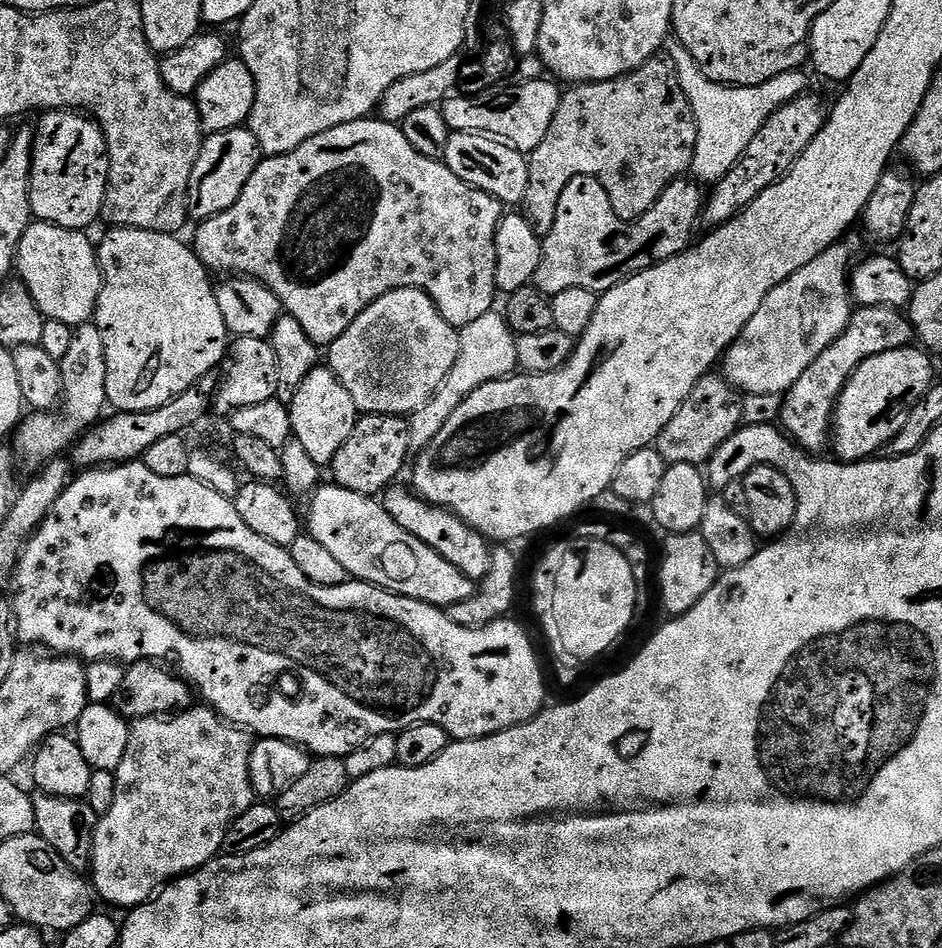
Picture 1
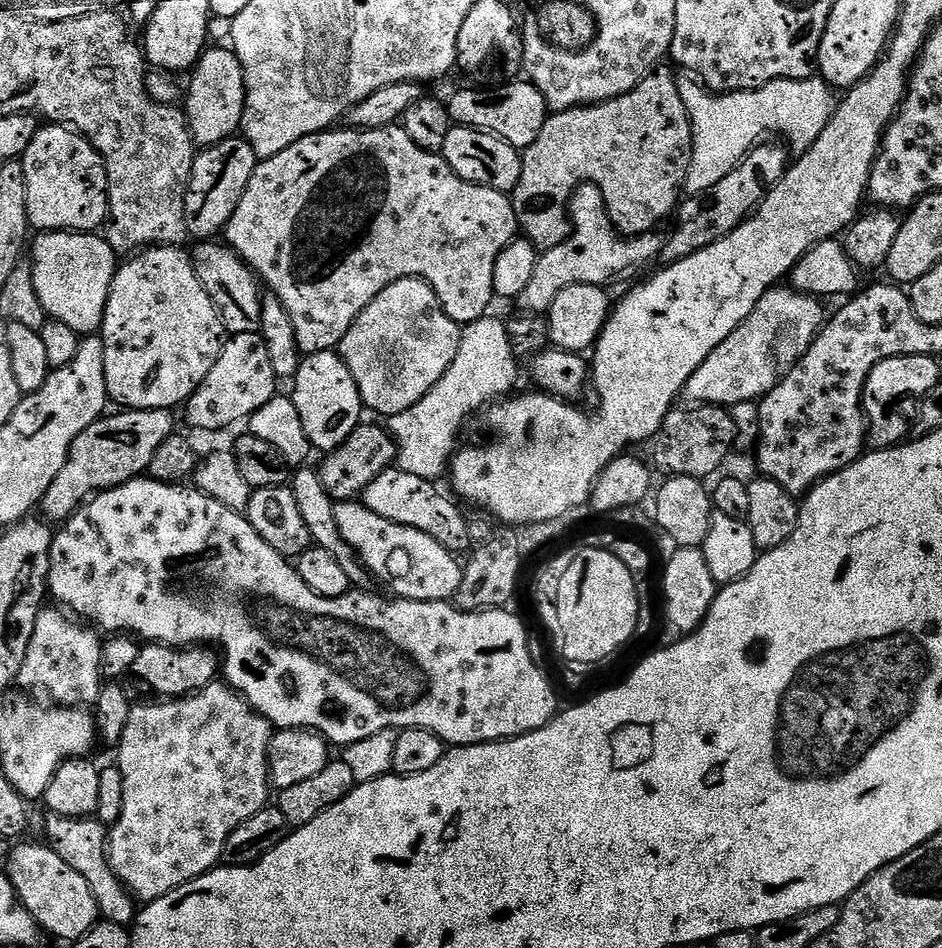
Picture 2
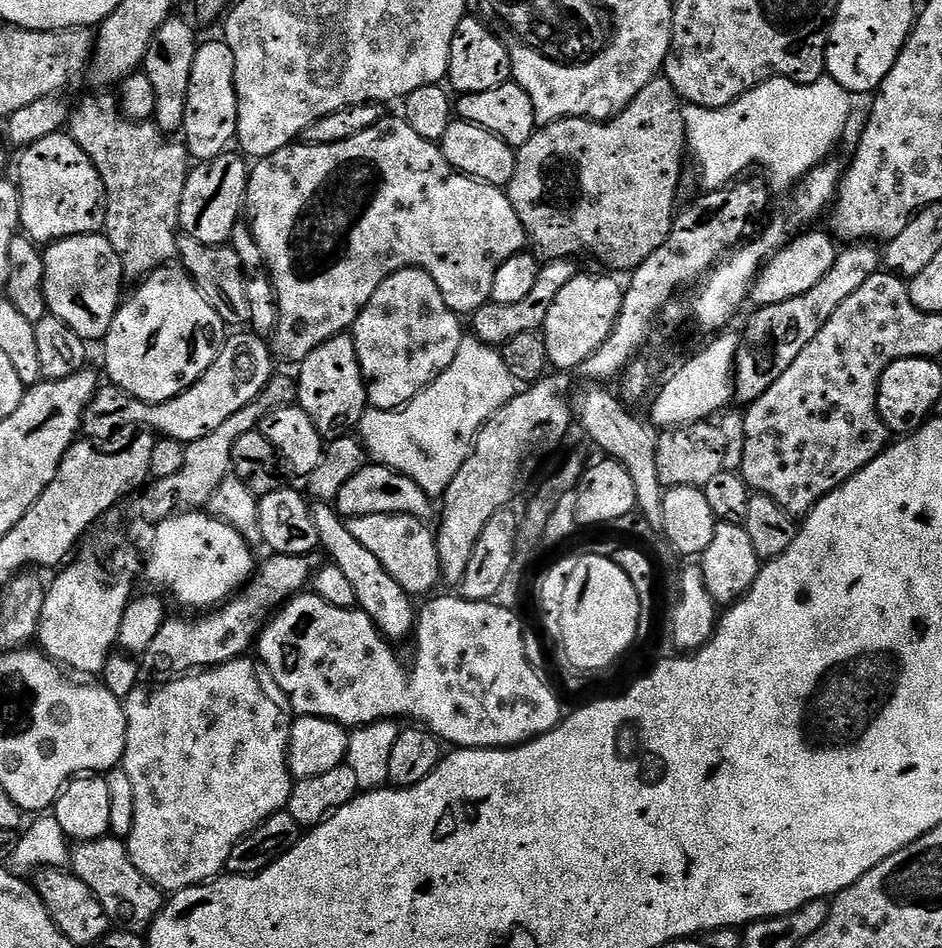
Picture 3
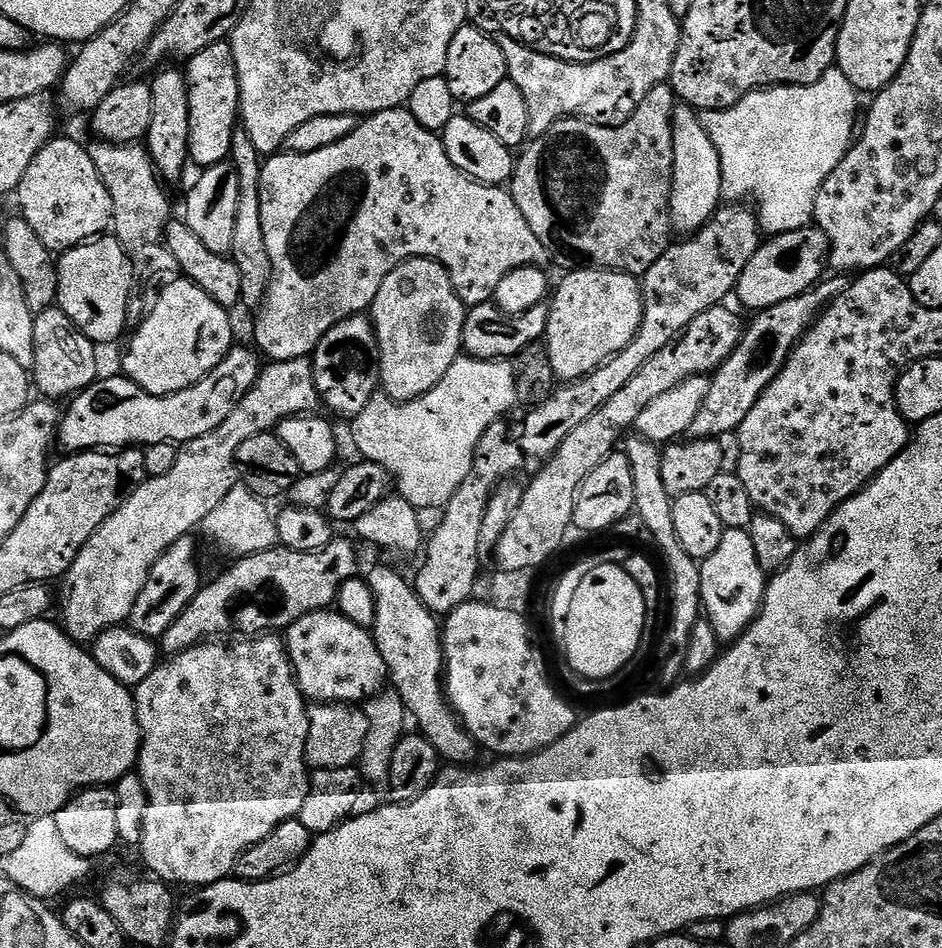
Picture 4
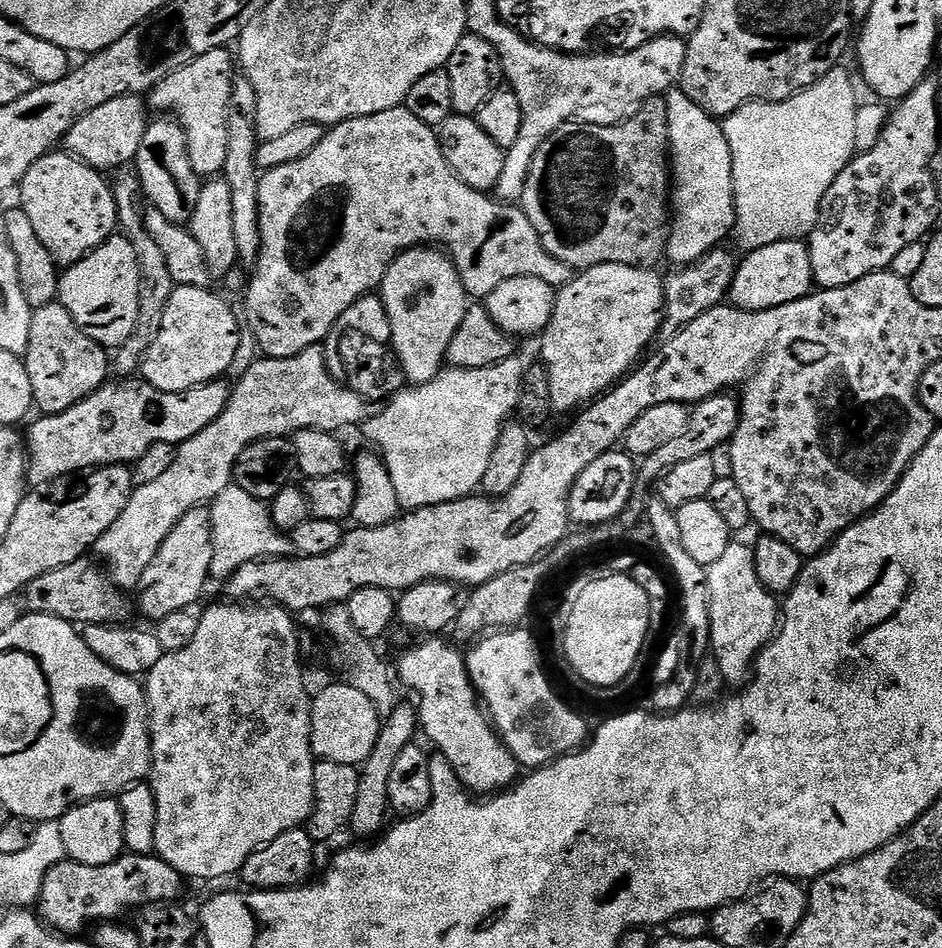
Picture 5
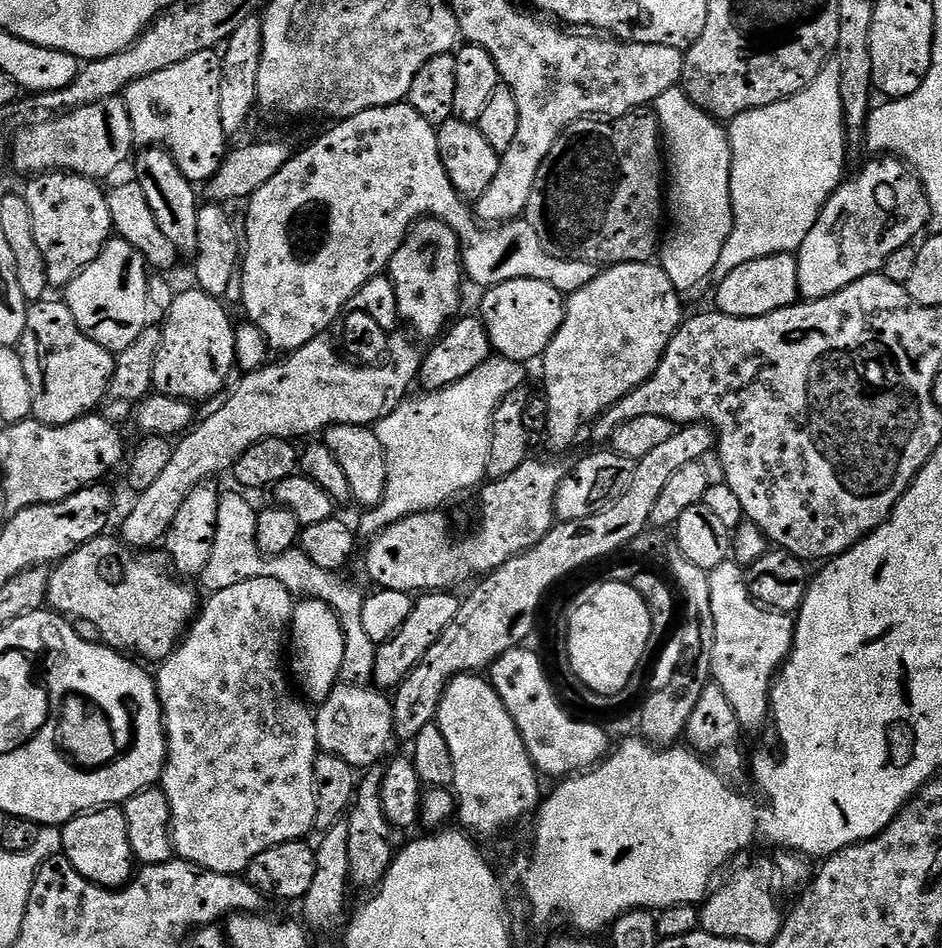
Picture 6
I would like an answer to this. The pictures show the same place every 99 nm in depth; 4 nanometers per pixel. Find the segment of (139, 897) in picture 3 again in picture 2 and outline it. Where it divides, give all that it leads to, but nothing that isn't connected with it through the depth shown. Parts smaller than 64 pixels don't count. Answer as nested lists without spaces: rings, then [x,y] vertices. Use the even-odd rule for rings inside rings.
[[[49,815],[44,824],[46,843],[52,848],[62,862],[66,862],[86,878],[86,883],[94,893],[94,902],[98,902],[98,910],[103,919],[115,924],[131,925],[136,919],[138,901],[127,886],[114,874],[114,870],[108,865],[108,838],[109,825],[95,818],[66,818],[65,816]]]

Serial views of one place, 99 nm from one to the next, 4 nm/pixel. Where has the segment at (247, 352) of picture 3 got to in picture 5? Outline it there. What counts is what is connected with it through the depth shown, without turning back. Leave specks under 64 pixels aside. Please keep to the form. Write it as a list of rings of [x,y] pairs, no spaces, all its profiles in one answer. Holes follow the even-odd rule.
[[[120,378],[113,382],[105,382],[98,390],[94,390],[94,394],[90,394],[82,402],[78,402],[78,406],[70,406],[70,410],[59,412],[53,416],[44,414],[39,418],[33,419],[27,425],[26,431],[26,451],[28,454],[28,478],[33,485],[49,484],[55,480],[63,480],[65,478],[75,477],[77,474],[83,474],[94,468],[105,468],[111,464],[131,465],[138,458],[142,458],[142,454],[146,454],[146,450],[150,450],[150,446],[158,446],[158,442],[166,442],[167,444],[180,445],[190,438],[194,438],[194,434],[198,434],[198,430],[206,430],[206,426],[210,426],[210,422],[214,422],[214,418],[218,418],[218,414],[222,414],[222,410],[226,410],[228,400],[232,396],[232,388],[227,379],[212,380],[209,384],[203,384],[197,388],[191,388],[185,392],[163,392],[154,386],[150,386],[143,378]]]

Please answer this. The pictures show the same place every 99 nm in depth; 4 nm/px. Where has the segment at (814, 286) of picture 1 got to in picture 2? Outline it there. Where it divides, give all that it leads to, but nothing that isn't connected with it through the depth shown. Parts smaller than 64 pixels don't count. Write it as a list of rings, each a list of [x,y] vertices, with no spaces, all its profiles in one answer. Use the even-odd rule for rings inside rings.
[[[788,286],[769,288],[758,306],[750,310],[750,318],[746,318],[746,322],[742,322],[742,326],[738,326],[738,330],[734,330],[730,338],[726,338],[726,342],[722,342],[722,346],[718,346],[718,350],[698,366],[698,370],[694,370],[683,395],[689,396],[693,405],[733,406],[747,400],[759,401],[776,385],[782,370],[795,364],[815,342],[826,323],[826,312],[824,316],[820,304],[823,303],[817,297]]]

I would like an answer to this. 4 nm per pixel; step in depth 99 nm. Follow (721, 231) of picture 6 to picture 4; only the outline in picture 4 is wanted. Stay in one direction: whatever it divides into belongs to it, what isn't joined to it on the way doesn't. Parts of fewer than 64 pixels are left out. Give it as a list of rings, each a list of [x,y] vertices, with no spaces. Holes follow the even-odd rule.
[[[677,107],[672,119],[674,166],[672,167],[672,226],[677,233],[693,234],[711,220],[722,204],[722,164],[697,109]]]

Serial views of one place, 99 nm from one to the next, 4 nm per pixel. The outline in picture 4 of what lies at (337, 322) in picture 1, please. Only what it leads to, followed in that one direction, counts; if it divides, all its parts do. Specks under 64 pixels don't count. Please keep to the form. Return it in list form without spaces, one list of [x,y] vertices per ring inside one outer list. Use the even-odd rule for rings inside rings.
[[[407,107],[391,108],[385,112],[371,113],[367,118],[361,119],[360,125],[354,130],[354,134],[346,134],[342,142],[334,142],[334,146],[326,146],[326,150],[314,150],[314,154],[294,154],[281,151],[272,154],[262,163],[262,178],[260,179],[260,198],[262,204],[262,238],[266,238],[266,251],[270,253],[270,266],[272,267],[272,281],[268,284],[268,293],[263,306],[258,310],[260,316],[256,320],[255,347],[269,361],[277,360],[302,360],[311,357],[316,351],[318,342],[338,322],[342,322],[351,316],[359,316],[371,309],[374,298],[386,282],[386,274],[390,274],[400,264],[408,260],[432,260],[445,268],[450,276],[450,282],[456,291],[456,297],[465,306],[473,304],[487,304],[495,297],[498,290],[498,282],[506,278],[519,268],[547,265],[550,253],[544,249],[542,242],[538,242],[534,230],[530,230],[530,222],[522,218],[522,210],[514,202],[511,191],[500,186],[479,184],[470,179],[450,158],[444,149],[444,141],[439,135],[414,118],[414,114],[408,112]]]

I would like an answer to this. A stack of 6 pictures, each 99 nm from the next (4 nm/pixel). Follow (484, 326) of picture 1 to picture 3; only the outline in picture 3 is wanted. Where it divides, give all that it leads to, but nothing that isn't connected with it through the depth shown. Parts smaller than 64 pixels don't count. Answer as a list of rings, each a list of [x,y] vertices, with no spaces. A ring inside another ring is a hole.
[[[468,334],[461,339],[454,362],[408,404],[394,410],[369,407],[360,420],[358,436],[375,463],[406,474],[428,496],[440,498],[454,482],[454,474],[462,470],[462,462],[472,452],[482,426],[517,391],[517,381],[512,379],[503,351]]]

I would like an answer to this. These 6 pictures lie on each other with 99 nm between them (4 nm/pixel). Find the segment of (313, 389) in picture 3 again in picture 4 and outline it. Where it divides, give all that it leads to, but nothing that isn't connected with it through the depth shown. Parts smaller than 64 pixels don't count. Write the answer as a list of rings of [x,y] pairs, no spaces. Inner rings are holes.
[[[367,315],[351,316],[338,322],[338,326],[331,328],[322,342],[318,342],[310,359],[320,404],[328,407],[337,421],[355,420],[362,410],[366,410],[366,402],[377,395],[380,369],[376,354],[376,331],[372,329],[372,321]]]

